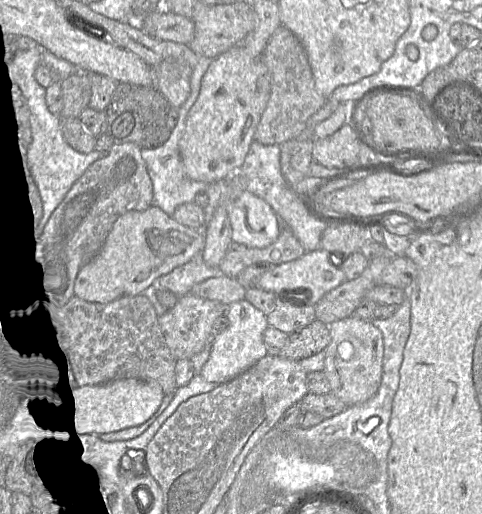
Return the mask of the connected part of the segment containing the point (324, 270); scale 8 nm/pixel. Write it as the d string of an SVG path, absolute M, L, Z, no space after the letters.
M317 249L312 252L306 252L300 258L272 267L262 275L257 287L264 291L273 292L277 296L281 295L282 291L295 291L303 299L303 301L297 300L298 302L307 302L305 304L315 306L327 292L345 281L342 269L332 262L331 252L325 249Z

